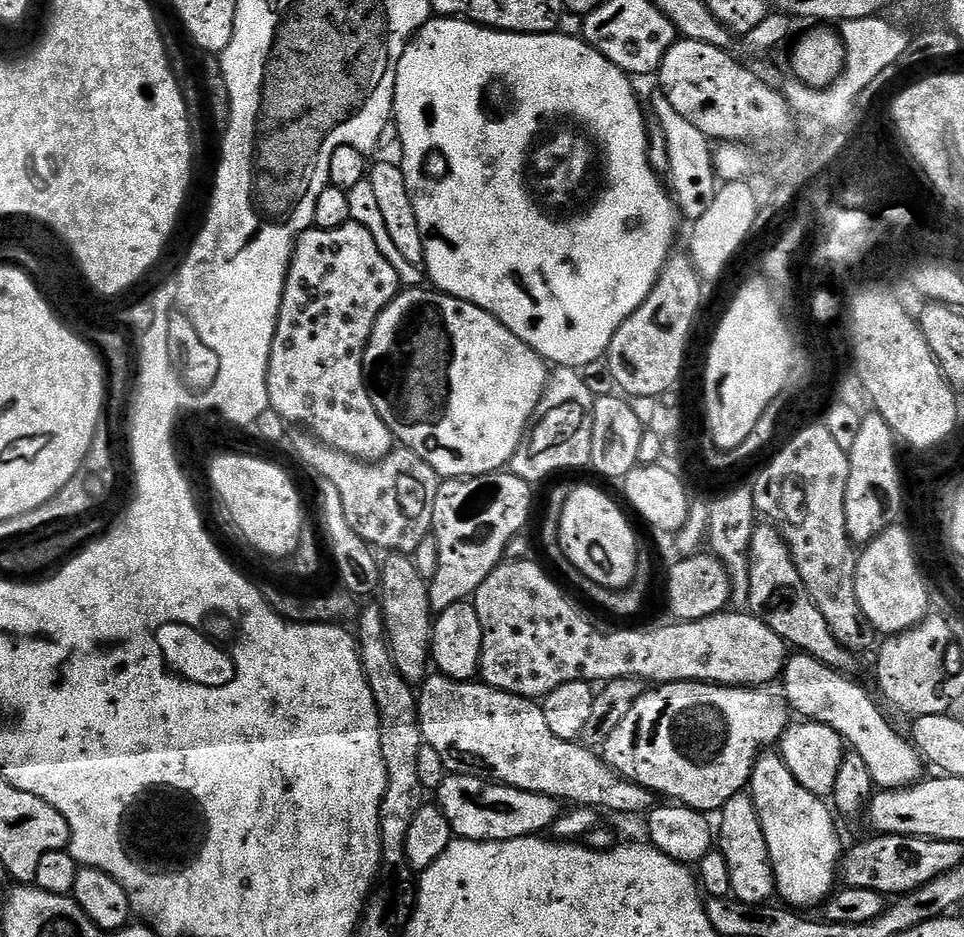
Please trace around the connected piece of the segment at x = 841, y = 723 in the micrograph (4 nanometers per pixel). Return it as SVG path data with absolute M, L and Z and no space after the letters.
M789 655L788 662L784 666L782 673L782 685L784 684L783 699L787 707L791 708L797 717L805 721L822 723L832 727L844 740L845 745L851 751L862 754L862 759L870 770L870 778L877 789L887 790L890 788L910 788L921 779L920 764L922 757L907 735L899 736L892 729L890 721L884 717L884 712L872 701L872 696L856 680L851 680L848 676L843 676L840 672L835 672L828 664L823 664L820 660L815 660L812 656Z

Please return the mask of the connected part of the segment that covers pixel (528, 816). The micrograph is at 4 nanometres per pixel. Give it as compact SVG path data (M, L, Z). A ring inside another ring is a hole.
M445 775L442 786L435 789L434 796L435 803L446 816L446 822L450 822L453 837L461 840L513 840L523 836L544 834L551 829L562 811L561 801L555 800L553 796L518 790L505 784L483 780L481 776Z

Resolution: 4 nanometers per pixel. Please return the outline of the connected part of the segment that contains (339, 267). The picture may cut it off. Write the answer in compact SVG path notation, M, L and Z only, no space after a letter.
M349 222L334 230L313 226L307 228L296 240L296 245L292 251L292 261L288 267L288 277L284 283L282 306L276 319L276 333L270 354L270 366L268 367L268 402L270 407L289 425L300 424L296 426L307 430L326 446L330 446L347 456L353 456L356 460L375 462L392 451L394 437L386 426L386 422L382 422L378 410L374 410L374 402L370 402L368 397L368 387L364 381L364 351L368 345L370 334L374 330L374 322L378 318L378 314L382 314L384 307L402 291L402 283L400 284L400 276L396 273L395 266L384 257L384 252L380 249L375 234L366 225L356 223Z

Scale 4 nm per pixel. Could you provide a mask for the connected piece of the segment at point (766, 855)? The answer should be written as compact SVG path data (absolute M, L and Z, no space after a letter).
M742 791L730 798L730 802L726 802L720 809L718 819L718 851L726 860L731 895L743 904L768 904L771 896L777 895L776 879L770 862L770 850L766 850L766 834L762 834L751 795Z

